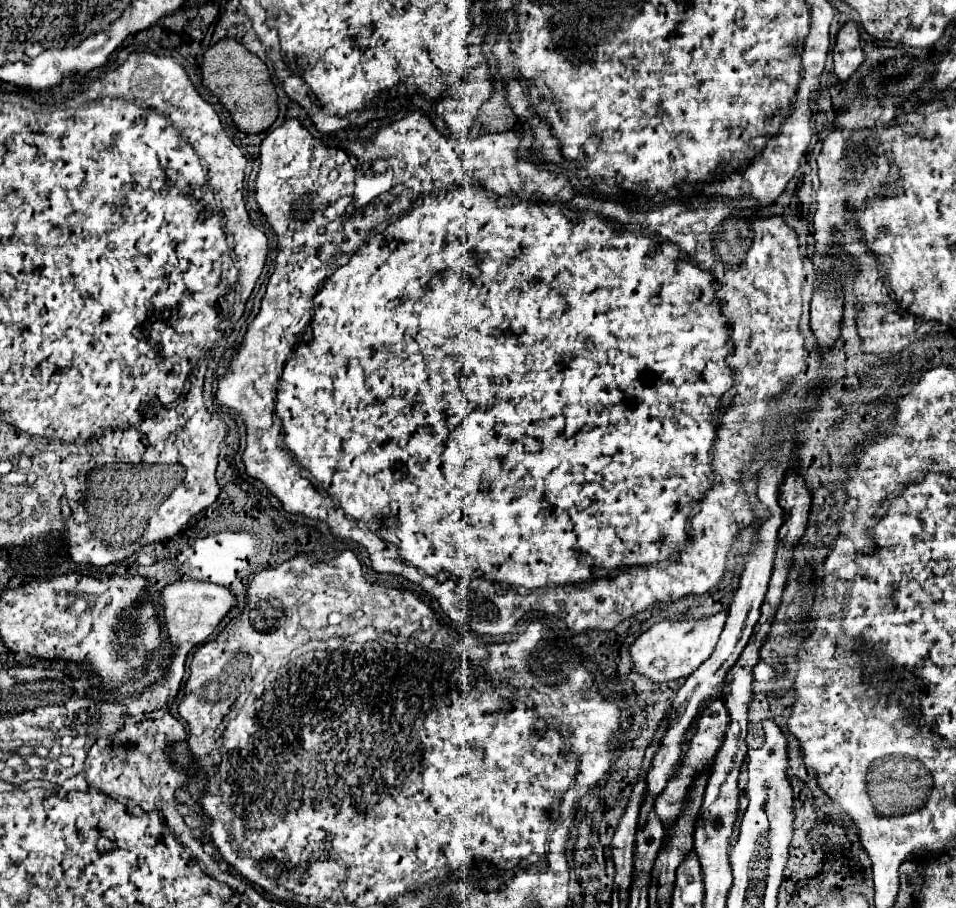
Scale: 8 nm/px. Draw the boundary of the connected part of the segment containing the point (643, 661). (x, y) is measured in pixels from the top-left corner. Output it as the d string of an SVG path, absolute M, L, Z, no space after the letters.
M724 607L722 611L718 611L710 617L702 617L702 619L680 619L680 621L668 619L668 621L654 623L630 647L630 655L632 655L636 669L644 677L648 677L656 683L688 677L714 651L714 645L718 643L718 637L724 629L726 617L728 617L728 607Z

